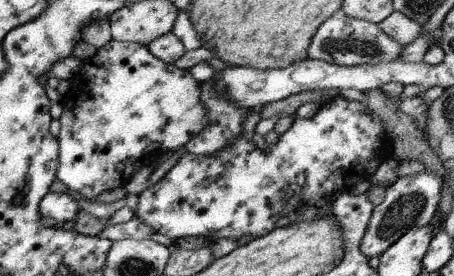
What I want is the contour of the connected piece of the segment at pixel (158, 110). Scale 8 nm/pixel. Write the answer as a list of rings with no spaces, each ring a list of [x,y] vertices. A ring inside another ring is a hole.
[[[112,39],[80,64],[72,86],[63,94],[58,140],[57,178],[84,198],[98,198],[104,190],[122,188],[144,166],[151,167],[161,155],[182,148],[200,134],[208,118],[200,100],[200,84],[190,71],[180,70],[156,58],[147,45]]]

